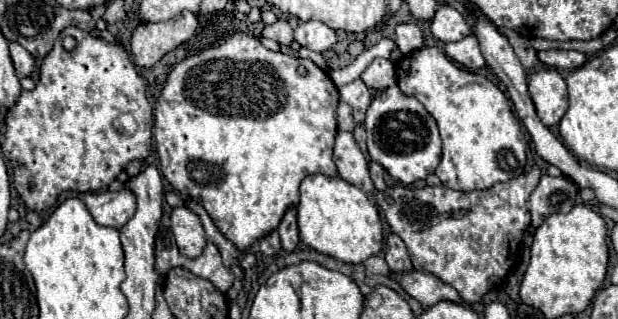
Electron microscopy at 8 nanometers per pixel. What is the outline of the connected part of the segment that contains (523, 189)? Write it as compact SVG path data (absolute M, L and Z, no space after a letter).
M349 131L337 133L333 159L337 163L339 177L363 189L383 209L391 231L405 241L415 271L431 273L443 283L455 287L465 303L481 301L481 297L505 279L505 275L521 259L519 243L525 229L531 225L531 215L525 203L541 177L537 166L531 167L531 171L517 179L495 183L491 189L471 193L455 191L443 185L425 185L417 189L397 183L387 189L387 201L385 195L375 189L369 177L367 159Z

